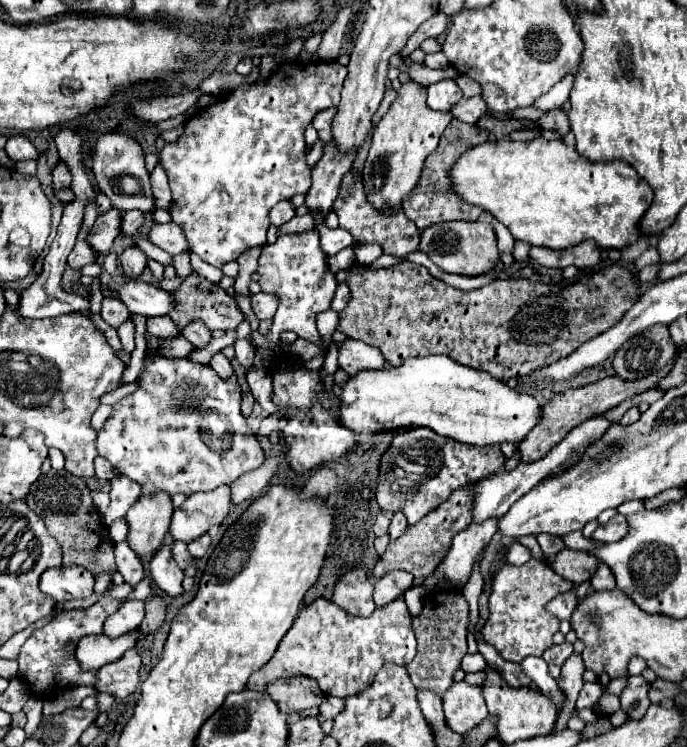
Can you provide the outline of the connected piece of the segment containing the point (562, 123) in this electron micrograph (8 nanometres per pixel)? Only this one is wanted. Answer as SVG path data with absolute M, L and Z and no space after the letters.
M548 110L542 118L540 118L540 126L542 128L548 128L548 130L554 130L558 132L560 136L566 136L570 132L570 122L568 122L568 116L562 112L562 110Z

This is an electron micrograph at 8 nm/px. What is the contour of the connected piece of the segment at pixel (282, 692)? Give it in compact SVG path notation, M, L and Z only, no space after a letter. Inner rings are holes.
M294 678L290 682L276 680L276 682L268 684L266 692L276 700L280 710L286 714L294 714L294 712L300 712L310 706L320 706L320 702L324 698L324 696L320 696L318 684L308 678Z

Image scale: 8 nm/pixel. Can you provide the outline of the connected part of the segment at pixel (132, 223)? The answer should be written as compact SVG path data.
M138 210L122 212L122 232L124 234L132 236L142 224L144 224L144 212L138 212Z

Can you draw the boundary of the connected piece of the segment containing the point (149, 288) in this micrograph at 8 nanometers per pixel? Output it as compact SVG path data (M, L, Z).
M128 280L120 288L116 288L116 294L126 304L130 314L142 314L146 318L164 316L174 308L170 292L164 292L158 286L140 280Z

